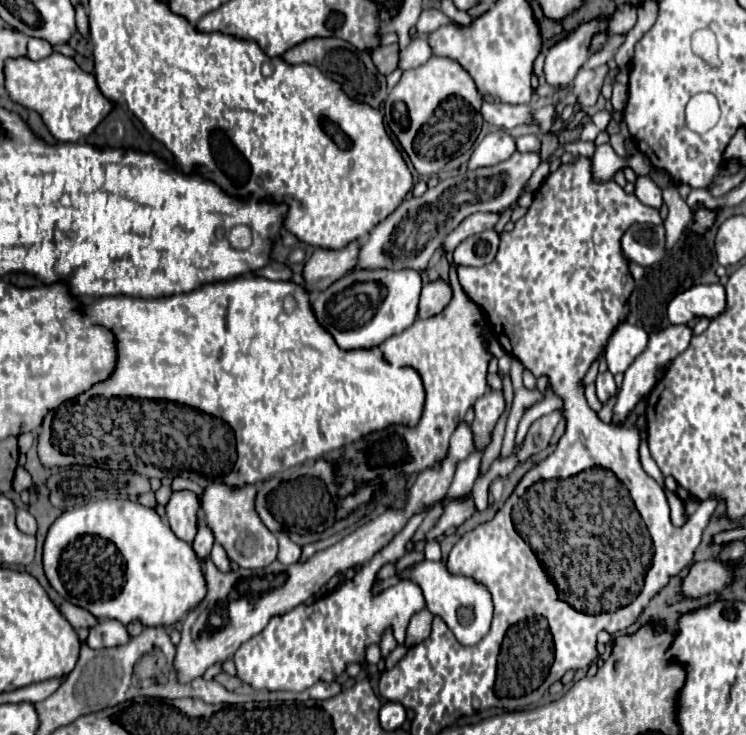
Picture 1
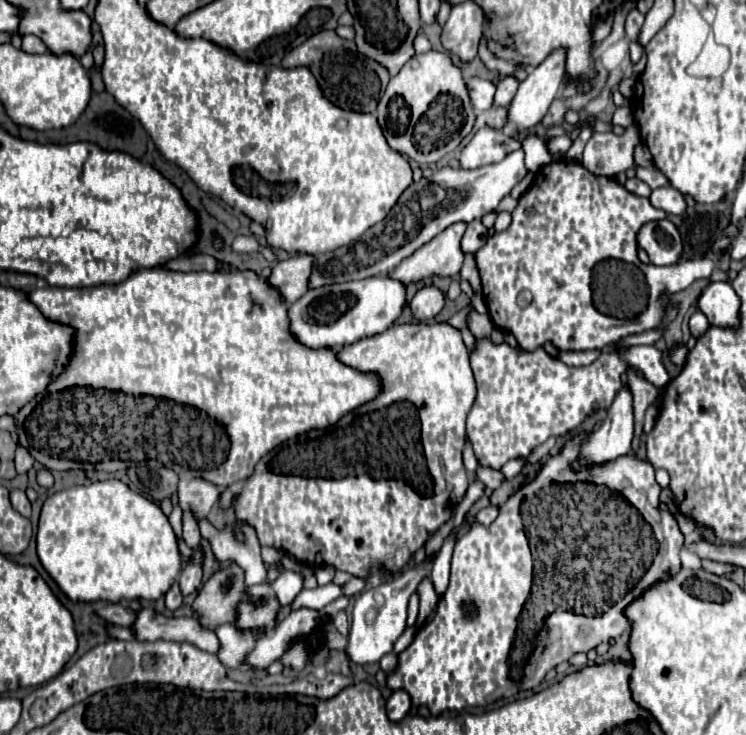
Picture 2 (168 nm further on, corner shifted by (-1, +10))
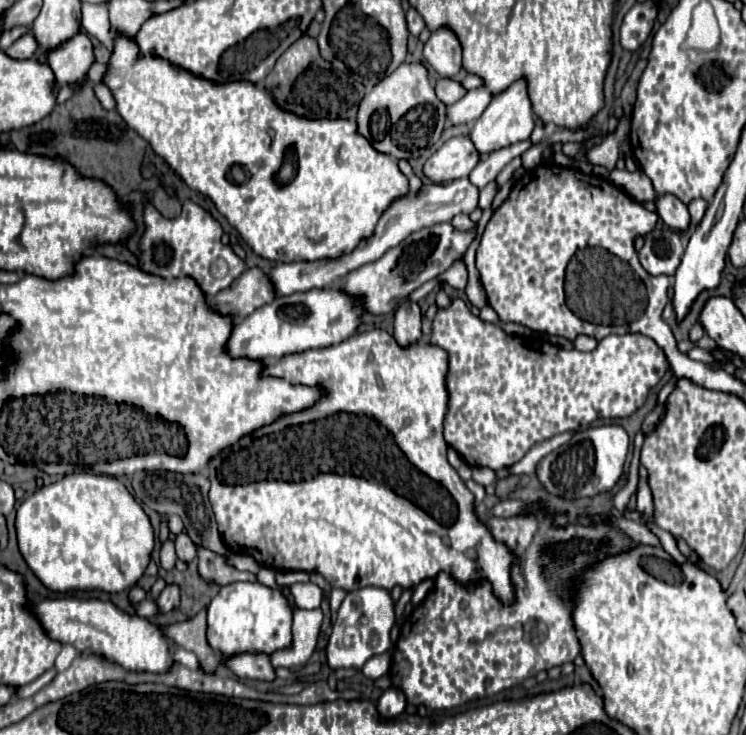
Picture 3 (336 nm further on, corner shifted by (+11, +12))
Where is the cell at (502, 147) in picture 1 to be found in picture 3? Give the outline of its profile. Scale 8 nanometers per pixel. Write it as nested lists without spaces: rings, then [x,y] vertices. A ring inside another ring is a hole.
[[[458,136],[448,142],[444,142],[426,162],[424,162],[424,176],[434,182],[452,182],[458,178],[464,178],[472,172],[472,168],[478,164],[480,154],[476,148],[472,148],[472,142],[468,136]]]

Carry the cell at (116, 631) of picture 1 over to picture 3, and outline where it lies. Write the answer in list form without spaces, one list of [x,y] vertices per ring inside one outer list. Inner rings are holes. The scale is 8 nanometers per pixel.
[[[240,654],[228,658],[226,666],[238,678],[254,678],[254,680],[276,680],[276,670],[270,664],[270,658],[264,654]]]

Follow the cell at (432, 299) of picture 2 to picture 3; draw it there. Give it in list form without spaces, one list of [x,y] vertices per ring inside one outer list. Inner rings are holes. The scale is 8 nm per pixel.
[[[402,302],[400,308],[396,310],[394,318],[394,338],[402,348],[408,348],[416,342],[422,340],[422,330],[420,330],[420,308],[414,302]]]

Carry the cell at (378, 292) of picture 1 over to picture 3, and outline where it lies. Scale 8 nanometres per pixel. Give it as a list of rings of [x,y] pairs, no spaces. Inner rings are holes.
[[[332,288],[332,290],[312,290],[296,292],[292,296],[274,298],[270,304],[254,310],[242,322],[238,322],[224,346],[226,356],[230,358],[248,358],[258,362],[278,360],[280,356],[292,352],[304,352],[310,348],[328,348],[330,344],[340,344],[352,336],[358,328],[358,322],[364,314],[360,302],[352,302],[350,296]]]

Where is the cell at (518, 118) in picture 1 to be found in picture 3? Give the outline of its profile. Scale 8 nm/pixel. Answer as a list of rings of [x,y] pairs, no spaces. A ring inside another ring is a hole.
[[[438,78],[434,84],[434,90],[436,90],[438,100],[442,100],[446,106],[460,100],[460,96],[464,96],[466,92],[456,80],[450,80],[450,78]]]

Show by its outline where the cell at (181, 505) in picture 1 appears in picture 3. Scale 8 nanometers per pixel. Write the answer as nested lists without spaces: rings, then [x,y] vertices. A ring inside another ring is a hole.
[[[176,536],[176,554],[182,562],[192,562],[196,558],[196,546],[192,544],[192,540],[188,540],[188,536]]]

